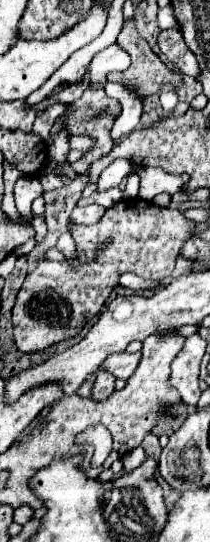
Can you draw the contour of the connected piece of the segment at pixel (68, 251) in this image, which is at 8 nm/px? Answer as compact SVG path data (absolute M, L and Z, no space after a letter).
M65 232L65 234L59 236L59 240L57 240L57 248L59 248L67 258L75 256L75 254L73 254L73 252L75 252L75 242L73 242L73 238L71 238L69 232Z

